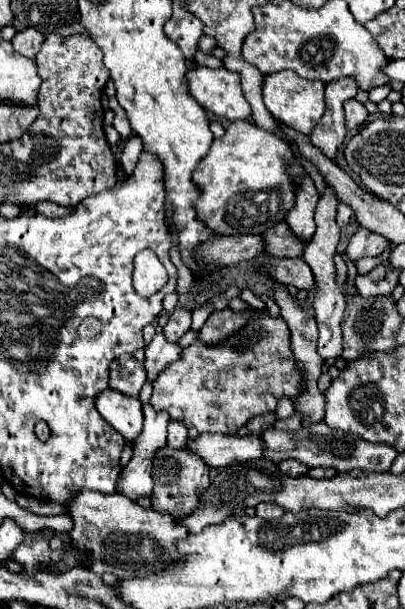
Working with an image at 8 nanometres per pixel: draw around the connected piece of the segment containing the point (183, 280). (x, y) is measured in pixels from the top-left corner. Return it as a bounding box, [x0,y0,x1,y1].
[170,236,193,295]

